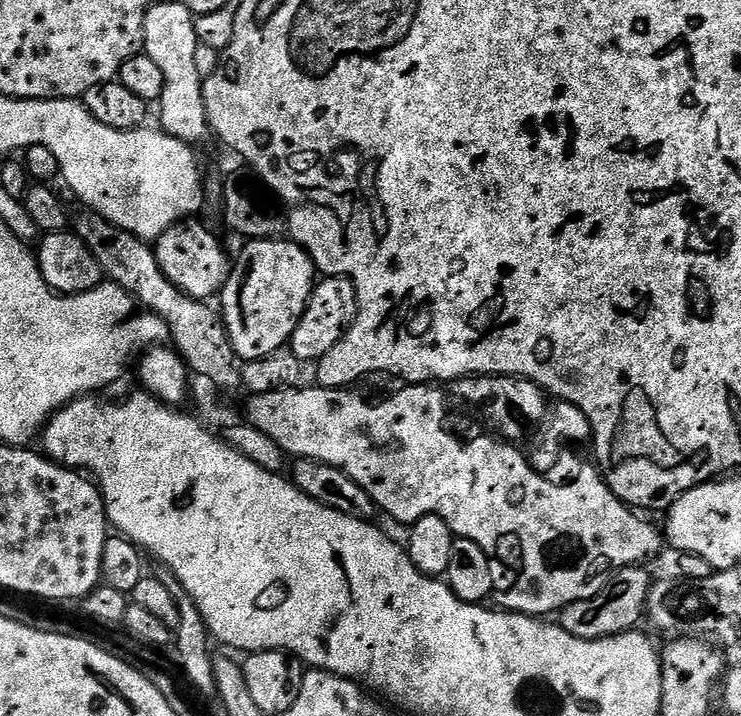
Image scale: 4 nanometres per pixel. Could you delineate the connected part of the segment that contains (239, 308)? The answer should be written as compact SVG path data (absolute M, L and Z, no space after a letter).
M291 239L249 240L243 246L218 296L228 337L241 361L266 358L291 341L318 280L312 259Z

